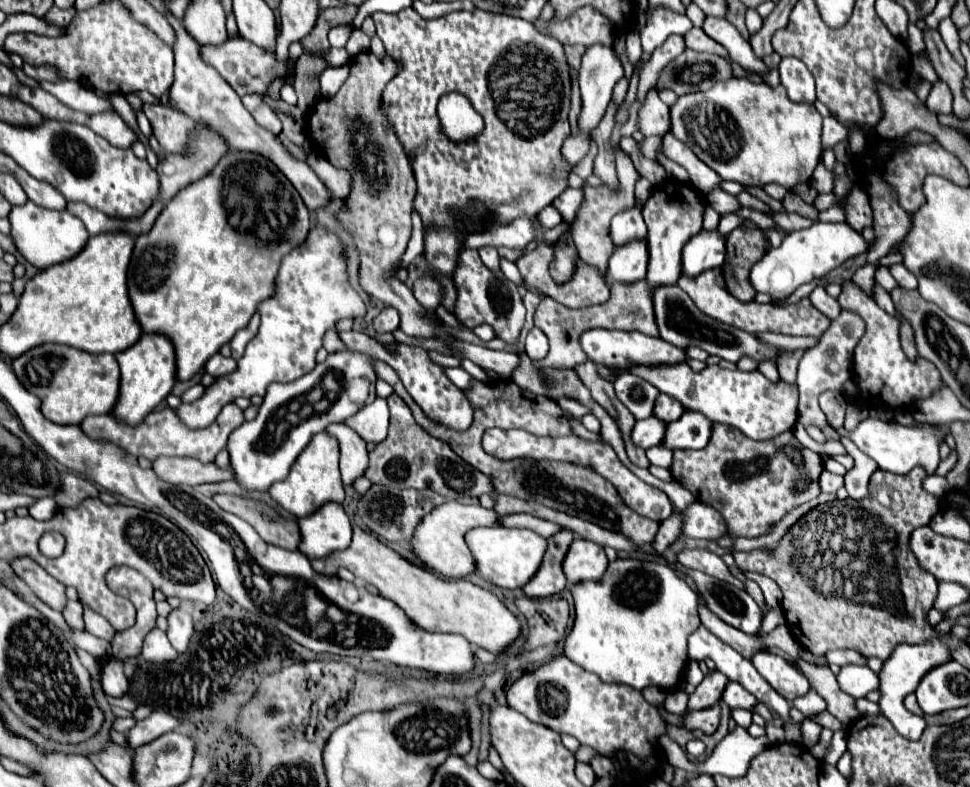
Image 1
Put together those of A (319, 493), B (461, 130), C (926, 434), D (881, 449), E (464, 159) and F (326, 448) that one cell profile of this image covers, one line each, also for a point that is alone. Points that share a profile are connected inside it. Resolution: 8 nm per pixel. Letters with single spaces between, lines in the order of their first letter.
A F
B
C D
E

